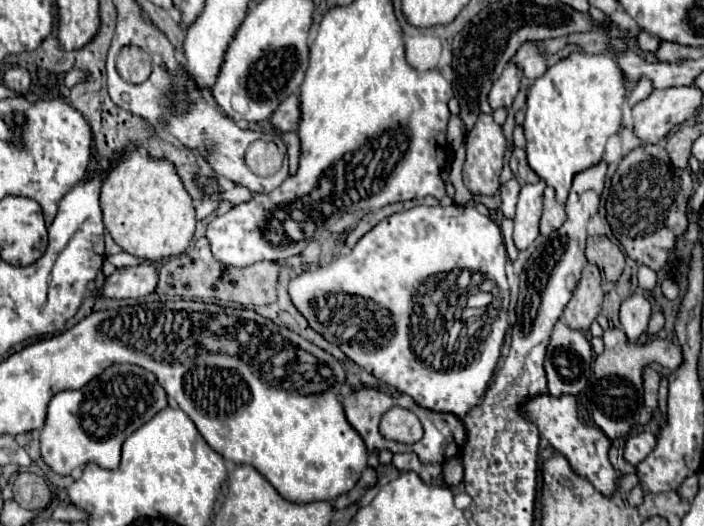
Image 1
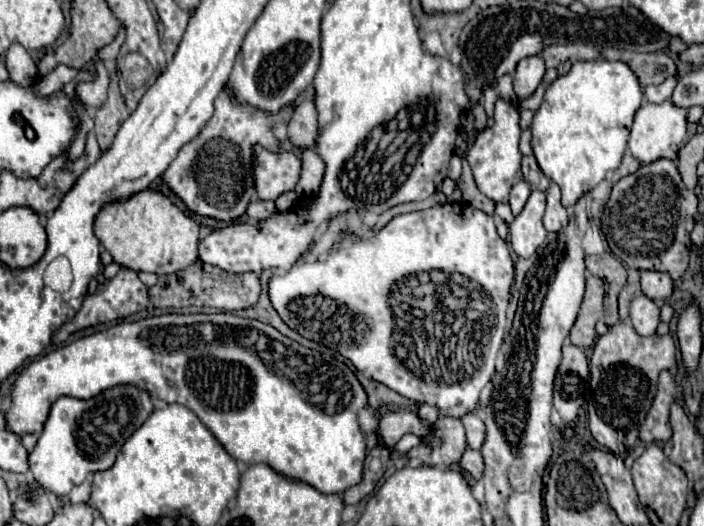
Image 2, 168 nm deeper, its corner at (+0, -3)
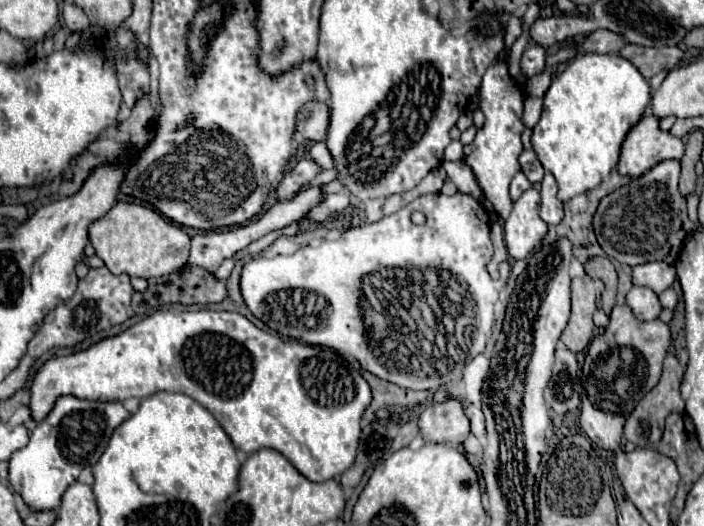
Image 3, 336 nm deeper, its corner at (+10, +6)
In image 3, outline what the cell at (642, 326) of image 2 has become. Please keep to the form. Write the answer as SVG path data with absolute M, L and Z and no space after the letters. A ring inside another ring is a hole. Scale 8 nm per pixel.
M632 287L626 295L626 303L638 321L654 321L662 311L658 295L648 287Z

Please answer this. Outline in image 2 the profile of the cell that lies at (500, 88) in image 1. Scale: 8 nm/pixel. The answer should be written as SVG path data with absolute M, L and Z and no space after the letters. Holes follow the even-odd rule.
M530 56L520 60L514 74L514 92L518 94L520 100L526 100L534 94L534 90L544 78L544 72L546 72L546 66L544 66L544 60L540 60L540 56Z

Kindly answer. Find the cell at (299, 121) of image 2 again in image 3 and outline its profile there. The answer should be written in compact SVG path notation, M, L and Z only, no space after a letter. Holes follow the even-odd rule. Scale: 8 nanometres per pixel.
M320 101L306 103L296 115L296 131L308 141L324 141L328 111L330 109L326 103L320 103Z

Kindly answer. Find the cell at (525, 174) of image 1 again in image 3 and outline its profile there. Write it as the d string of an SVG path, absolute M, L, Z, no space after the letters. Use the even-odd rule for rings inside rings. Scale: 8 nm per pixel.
M522 151L518 161L520 161L520 167L522 167L522 173L526 175L526 179L530 183L538 183L544 177L544 169L542 169L534 151Z

